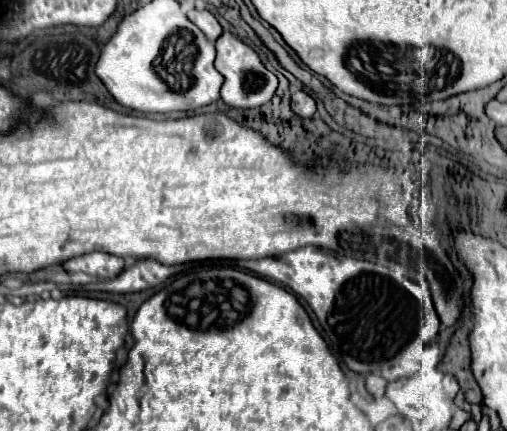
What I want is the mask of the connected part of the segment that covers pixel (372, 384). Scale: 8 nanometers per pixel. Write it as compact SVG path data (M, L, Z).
M368 374L368 376L366 376L366 390L368 390L374 398L384 396L386 384L388 384L388 382L386 382L382 376L378 376L378 374Z

